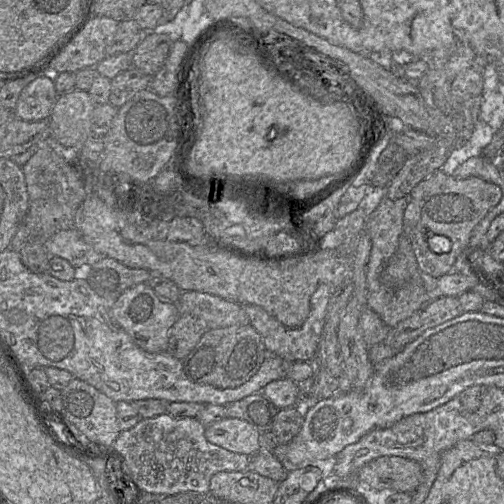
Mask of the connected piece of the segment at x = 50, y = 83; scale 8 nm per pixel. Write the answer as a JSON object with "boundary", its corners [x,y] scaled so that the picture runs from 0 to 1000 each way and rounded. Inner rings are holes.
{"boundary":[[[105,147],[73,151],[42,181],[28,232],[48,240],[93,238],[115,194]]]}

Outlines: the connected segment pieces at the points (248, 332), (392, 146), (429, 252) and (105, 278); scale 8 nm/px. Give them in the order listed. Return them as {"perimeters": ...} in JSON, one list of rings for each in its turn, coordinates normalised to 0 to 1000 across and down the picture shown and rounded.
{"perimeters":[[[[492,641],[411,655],[361,714],[369,746],[393,762],[468,770],[492,756],[532,708],[518,665]]],[[[774,282],[750,313],[736,367],[740,371],[770,371],[800,333],[812,310],[812,304],[794,288]]],[[[869,337],[835,359],[810,391],[800,435],[800,468],[815,480],[833,540],[863,552],[899,540],[909,510],[919,504],[921,512],[937,492],[931,476],[938,454],[994,393],[996,377],[990,369],[948,351],[907,357]]],[[[202,510],[159,542],[167,542],[183,575],[212,597],[230,597],[244,577],[272,563],[290,562],[302,546],[294,536],[256,532],[216,510]]]]}

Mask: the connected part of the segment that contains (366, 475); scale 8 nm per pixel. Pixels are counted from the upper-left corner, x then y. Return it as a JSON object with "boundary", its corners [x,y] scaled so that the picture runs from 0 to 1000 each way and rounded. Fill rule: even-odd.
{"boundary":[[[758,905],[720,925],[708,954],[716,968],[819,978],[839,954],[839,935],[817,911]]]}

